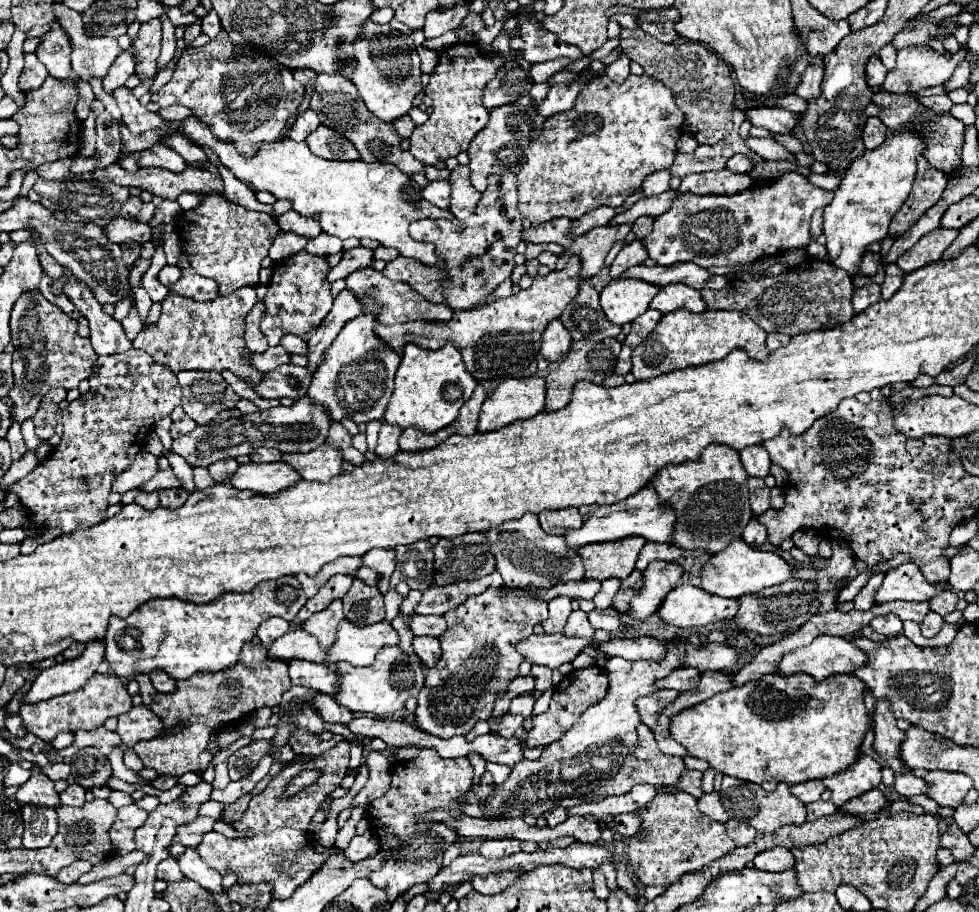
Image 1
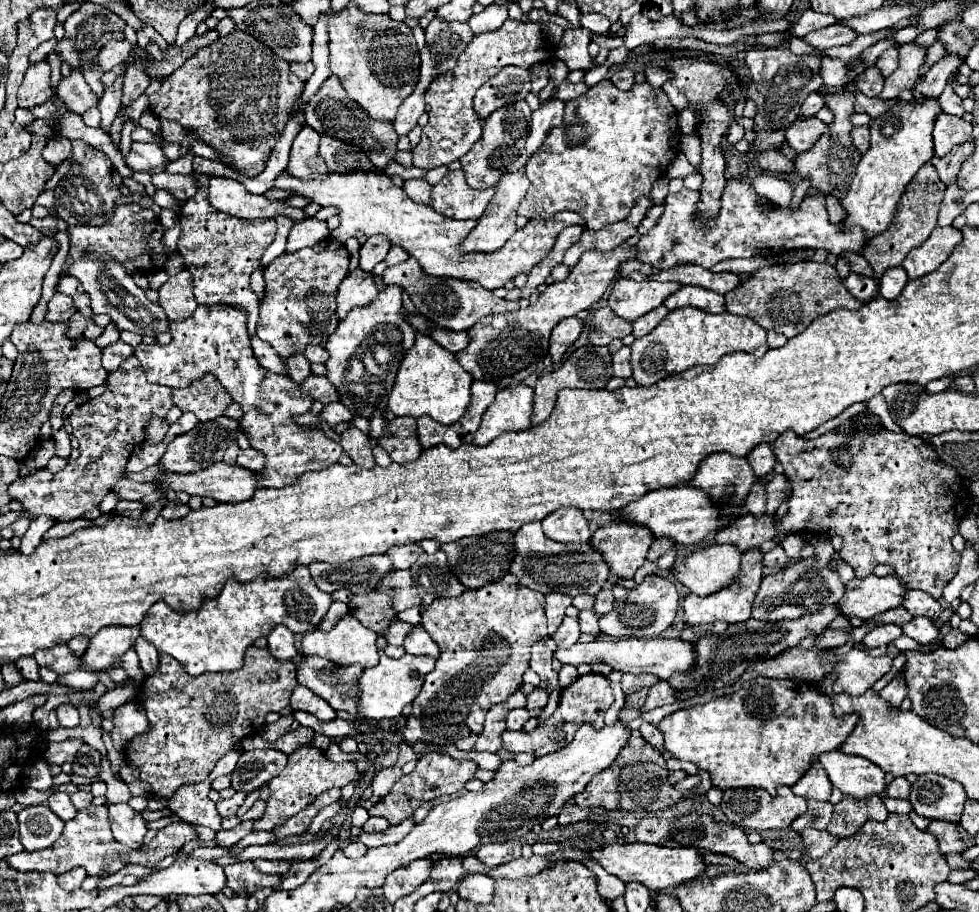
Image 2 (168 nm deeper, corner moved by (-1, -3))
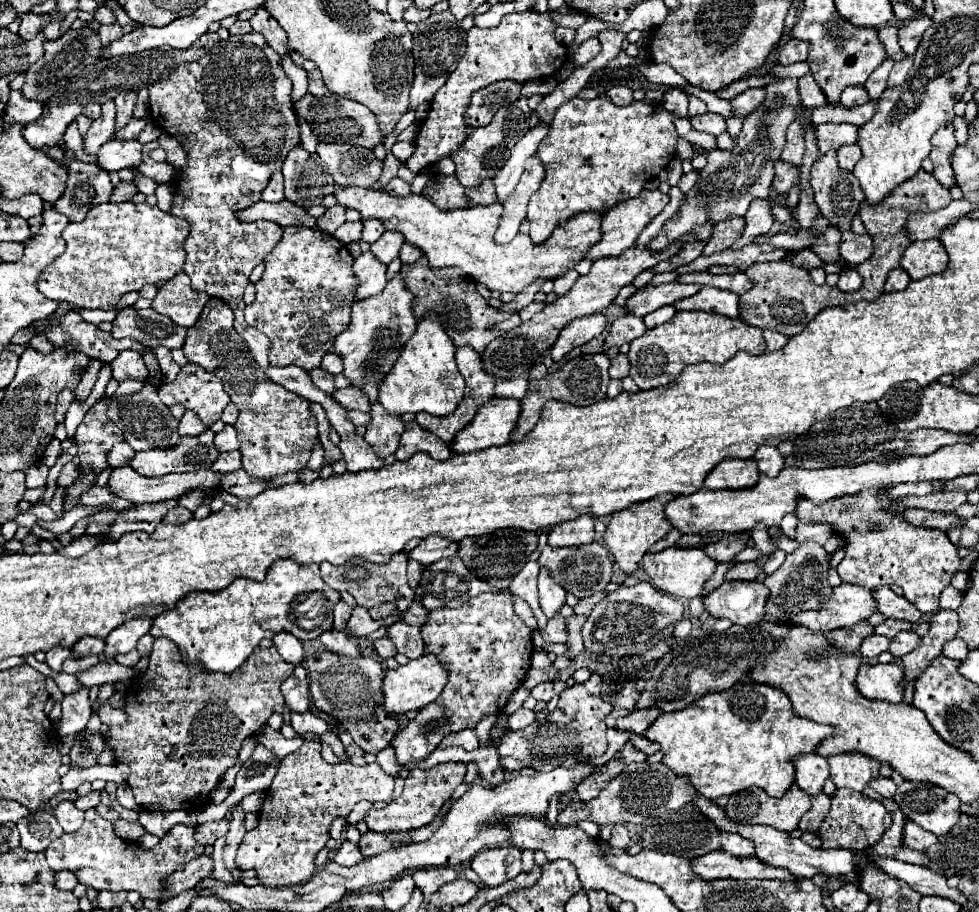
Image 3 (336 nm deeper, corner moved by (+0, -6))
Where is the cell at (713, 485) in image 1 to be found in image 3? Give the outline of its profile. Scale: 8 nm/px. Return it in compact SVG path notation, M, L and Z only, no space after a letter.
M728 458L728 460L722 460L720 464L716 464L716 468L712 468L712 472L704 480L704 486L708 486L708 490L750 488L752 484L756 484L758 474L760 472L758 472L754 460Z

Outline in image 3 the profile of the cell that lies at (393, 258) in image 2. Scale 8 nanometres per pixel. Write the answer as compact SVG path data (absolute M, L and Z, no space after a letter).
M402 244L400 252L398 252L398 258L400 258L402 264L414 264L418 258L422 258L422 254L420 254L420 250L416 246Z

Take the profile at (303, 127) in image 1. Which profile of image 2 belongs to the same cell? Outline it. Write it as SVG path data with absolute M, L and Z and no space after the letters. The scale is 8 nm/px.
M305 125L299 135L295 137L293 145L291 145L291 153L289 153L289 175L301 179L301 181L309 181L309 179L321 179L323 175L329 173L325 161L319 157L319 133L315 129L309 129L309 125Z

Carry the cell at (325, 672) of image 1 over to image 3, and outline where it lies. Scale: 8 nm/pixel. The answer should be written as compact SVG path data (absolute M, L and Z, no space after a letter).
M318 650L306 658L310 698L314 708L334 716L354 738L354 742L364 750L378 754L384 750L394 734L398 732L398 722L382 708L382 678L384 670L374 658L348 658L338 656L328 650Z

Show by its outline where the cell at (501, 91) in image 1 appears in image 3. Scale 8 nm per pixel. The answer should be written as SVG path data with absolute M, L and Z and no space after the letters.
M500 80L496 84L480 88L472 94L464 122L468 126L486 126L500 108L506 108L520 98L520 90L522 84L516 84L514 80Z

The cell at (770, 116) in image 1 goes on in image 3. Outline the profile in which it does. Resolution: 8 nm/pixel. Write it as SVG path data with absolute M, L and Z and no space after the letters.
M820 124L816 128L816 146L822 154L838 150L842 144L852 144L858 138L858 126L854 124Z

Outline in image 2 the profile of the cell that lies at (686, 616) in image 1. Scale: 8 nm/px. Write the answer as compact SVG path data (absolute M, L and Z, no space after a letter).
M749 549L743 559L741 559L741 571L735 577L733 583L729 583L727 587L719 589L717 593L709 595L709 597L699 597L689 593L683 601L683 609L685 609L685 623L687 625L699 625L699 623L715 623L715 621L727 621L727 623L741 623L745 619L751 617L751 605L753 599L759 591L761 579L763 579L763 565L761 565L763 553L759 549Z

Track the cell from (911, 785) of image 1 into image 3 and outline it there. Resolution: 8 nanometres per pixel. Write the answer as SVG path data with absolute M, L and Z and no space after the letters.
M876 778L872 784L870 784L878 794L882 794L884 798L894 798L896 794L896 784L890 780L890 778Z

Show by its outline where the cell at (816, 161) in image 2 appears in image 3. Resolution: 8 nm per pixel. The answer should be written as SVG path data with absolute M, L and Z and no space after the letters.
M826 152L820 156L820 160L816 160L816 164L812 166L812 172L810 172L810 184L812 184L814 200L820 208L820 212L830 220L832 226L836 226L840 230L848 230L850 220L860 210L860 204L864 200L864 192L860 190L860 184L852 172L840 172L836 152Z

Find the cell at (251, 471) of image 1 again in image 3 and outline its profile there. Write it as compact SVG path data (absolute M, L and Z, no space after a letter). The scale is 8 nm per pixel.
M124 466L124 468L114 468L108 488L120 496L126 498L134 504L144 504L144 502L164 502L164 500L176 500L192 490L220 490L222 488L222 474L216 470L196 470L196 472L184 472L184 474L166 474L158 478L144 478L134 472L134 468Z

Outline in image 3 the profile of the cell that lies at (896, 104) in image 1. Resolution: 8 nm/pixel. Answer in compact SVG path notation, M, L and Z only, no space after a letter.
M802 76L798 82L798 92L802 98L802 104L808 108L828 108L832 104L828 104L828 98L824 96L824 92L820 92L820 86L816 84L816 80L812 80L812 76Z

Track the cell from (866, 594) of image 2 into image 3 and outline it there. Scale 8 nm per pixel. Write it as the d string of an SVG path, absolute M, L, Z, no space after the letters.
M842 582L838 588L834 588L832 598L824 600L818 610L786 616L782 618L782 622L828 632L836 628L850 628L858 622L864 622L874 612L876 612L876 600L872 596L872 590Z

